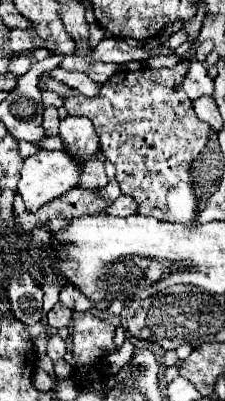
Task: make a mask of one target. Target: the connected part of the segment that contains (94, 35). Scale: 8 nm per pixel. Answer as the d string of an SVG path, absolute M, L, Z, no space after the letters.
M92 23L90 24L89 31L90 49L93 50L98 45L98 43L105 37L106 30L102 29L99 24Z

